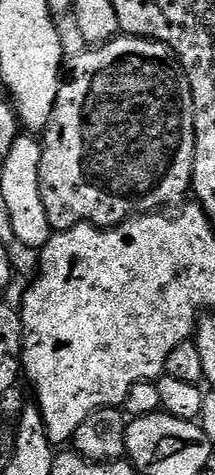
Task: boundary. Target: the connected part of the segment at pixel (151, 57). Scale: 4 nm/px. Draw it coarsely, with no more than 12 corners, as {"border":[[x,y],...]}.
{"border":[[154,38],[64,63],[39,188],[54,231],[193,184],[191,84]]}

